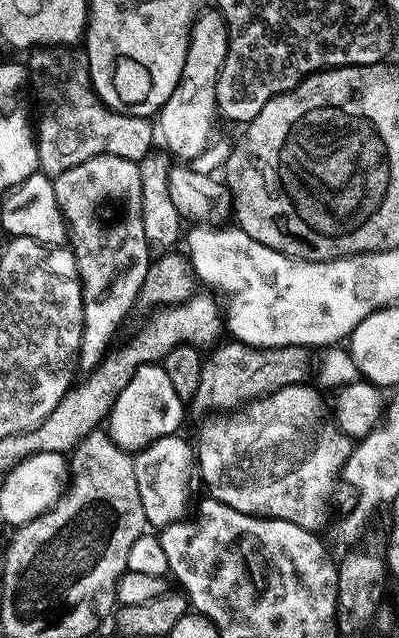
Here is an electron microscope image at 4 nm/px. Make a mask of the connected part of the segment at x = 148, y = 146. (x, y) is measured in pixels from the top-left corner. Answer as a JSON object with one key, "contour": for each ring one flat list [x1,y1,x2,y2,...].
{"contour":[[36,49,26,59,30,87,35,102,40,102,40,120,38,117,34,123,39,170,55,177,66,173,66,169,74,169,74,165,82,165,82,161,90,161,99,155,113,155,140,163,154,151,153,120,111,111,92,88,85,56,75,55,74,51]]}

